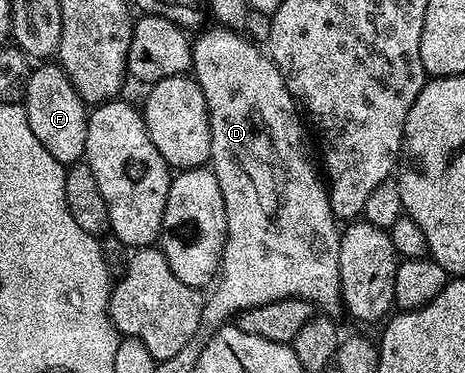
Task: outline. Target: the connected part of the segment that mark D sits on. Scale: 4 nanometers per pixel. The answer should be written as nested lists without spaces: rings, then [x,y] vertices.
[[[219,25],[207,26],[199,39],[193,40],[190,49],[190,61],[192,64],[192,77],[200,85],[204,93],[206,108],[210,114],[210,158],[208,160],[211,171],[220,185],[221,196],[224,197],[225,217],[226,217],[226,245],[223,251],[223,257],[220,264],[220,280],[214,293],[207,296],[202,307],[202,322],[211,327],[219,326],[227,322],[228,317],[233,318],[238,312],[249,310],[254,307],[267,305],[274,301],[284,298],[305,299],[319,308],[321,312],[334,317],[337,312],[341,312],[341,293],[342,286],[339,281],[339,249],[341,236],[341,226],[339,225],[337,215],[331,208],[329,192],[321,181],[319,172],[310,161],[306,149],[306,129],[302,125],[301,119],[296,113],[298,105],[291,96],[290,90],[284,85],[283,78],[280,77],[279,69],[265,52],[261,51],[245,39],[246,35],[230,31],[226,27]]]

